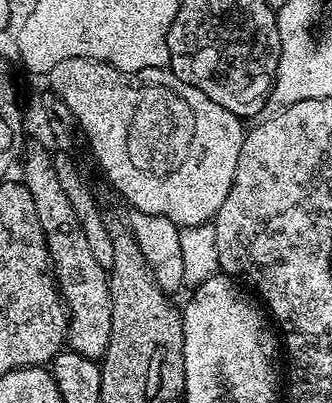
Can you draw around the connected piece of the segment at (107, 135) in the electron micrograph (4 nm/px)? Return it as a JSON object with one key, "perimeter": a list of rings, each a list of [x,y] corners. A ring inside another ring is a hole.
{"perimeter":[[[67,58],[66,61],[59,62],[47,74],[50,91],[56,93],[60,100],[71,110],[74,121],[83,131],[89,135],[89,144],[97,151],[97,164],[105,171],[107,179],[113,183],[113,188],[126,200],[130,209],[142,212],[143,214],[155,214],[175,222],[178,228],[193,228],[196,224],[207,224],[216,216],[219,206],[223,206],[223,198],[231,190],[231,182],[235,178],[235,166],[239,162],[239,150],[245,141],[246,129],[241,128],[242,117],[231,114],[231,110],[223,110],[219,102],[211,102],[203,90],[191,86],[187,82],[179,79],[174,72],[170,72],[168,67],[148,68],[138,72],[124,72],[119,70],[114,64],[103,63],[101,60],[85,58]]]}

